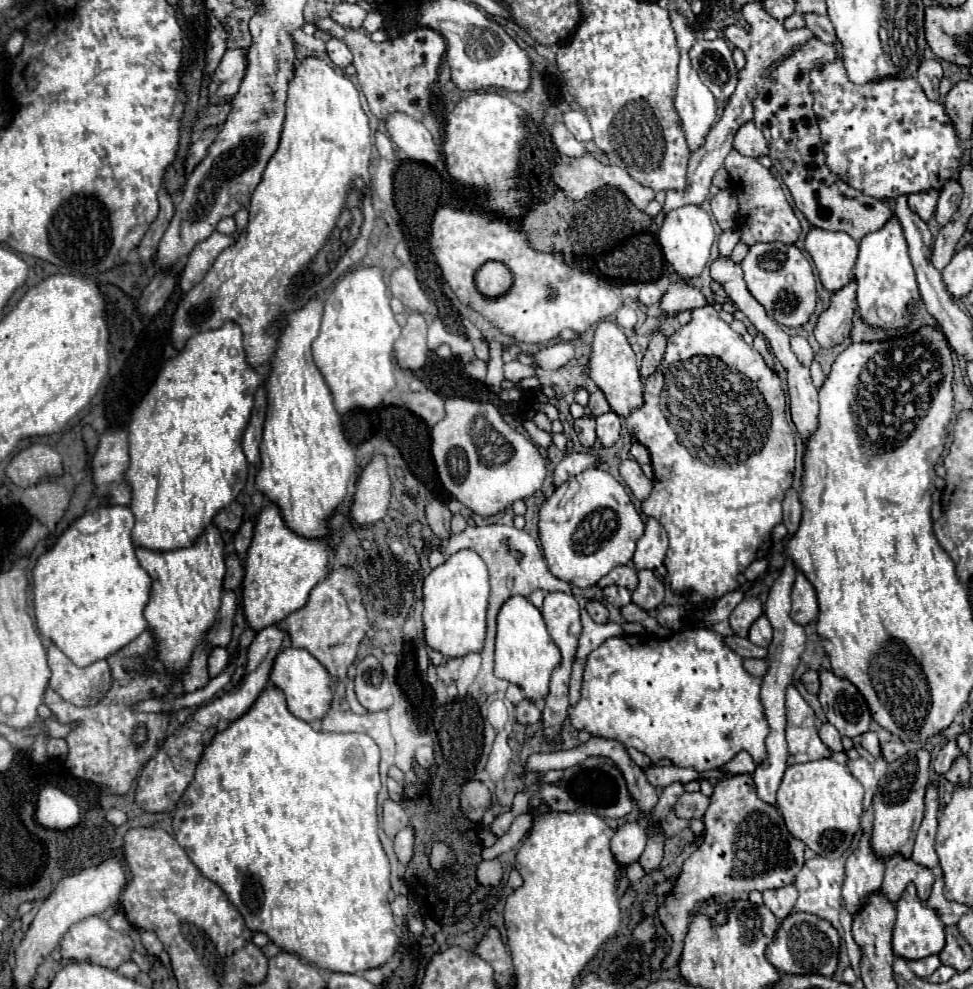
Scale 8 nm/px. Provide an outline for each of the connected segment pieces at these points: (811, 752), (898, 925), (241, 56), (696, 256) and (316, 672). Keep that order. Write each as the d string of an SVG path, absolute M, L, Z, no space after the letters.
M795 686L787 688L787 764L811 762L819 758L831 758L829 750L819 738L819 720L813 708L803 700Z
M909 884L903 896L897 902L897 922L893 926L893 952L903 956L905 960L917 960L931 954L939 954L945 946L945 924L939 918L935 908L929 908L923 900L919 900L915 886Z
M235 48L225 52L217 70L209 76L209 84L207 84L209 104L225 104L233 100L243 80L245 66L247 66L245 50Z
M683 206L683 208L669 212L659 230L659 244L665 261L675 268L681 280L693 280L703 272L703 268L709 262L713 240L715 240L715 232L711 226L711 218L701 206Z
M285 648L277 654L269 680L283 690L287 698L287 708L293 716L311 722L315 718L323 718L333 696L333 680L329 672L303 648Z

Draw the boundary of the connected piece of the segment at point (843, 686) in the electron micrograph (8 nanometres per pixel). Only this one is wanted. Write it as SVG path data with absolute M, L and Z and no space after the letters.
M821 670L819 680L821 680L819 702L823 706L829 724L833 724L841 736L857 738L871 730L873 726L871 710L865 698L849 680L837 678L831 670Z

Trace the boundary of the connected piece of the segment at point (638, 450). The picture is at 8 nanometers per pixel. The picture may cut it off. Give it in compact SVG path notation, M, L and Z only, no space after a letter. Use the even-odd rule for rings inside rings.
M635 442L635 444L631 446L631 456L633 456L639 464L649 464L649 462L651 462L649 450L647 450L643 444L639 444L639 442Z

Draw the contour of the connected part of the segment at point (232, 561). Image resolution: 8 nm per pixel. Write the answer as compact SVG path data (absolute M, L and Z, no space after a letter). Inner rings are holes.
M233 552L229 558L225 558L225 566L227 566L227 574L225 574L225 584L223 588L239 588L241 580L243 580L243 564L239 560L239 556Z

